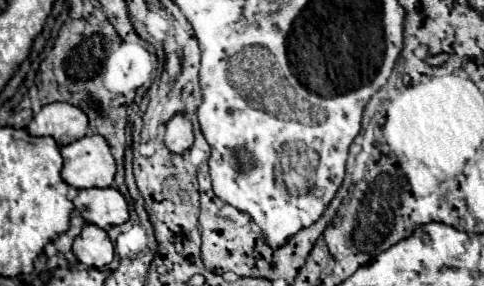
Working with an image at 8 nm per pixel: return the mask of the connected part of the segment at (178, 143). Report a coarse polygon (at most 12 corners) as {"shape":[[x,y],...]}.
{"shape":[[182,115],[166,125],[164,143],[174,155],[192,147],[192,127]]}

